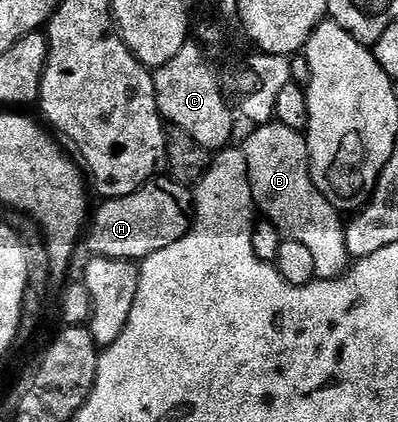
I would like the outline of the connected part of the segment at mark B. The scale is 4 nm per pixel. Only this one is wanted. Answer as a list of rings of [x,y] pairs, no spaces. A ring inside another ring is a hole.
[[[272,121],[261,126],[254,126],[243,142],[243,150],[247,157],[247,173],[251,181],[251,193],[256,210],[261,211],[268,222],[275,224],[286,239],[299,241],[315,256],[317,279],[339,279],[351,266],[347,237],[345,236],[346,220],[342,212],[334,209],[315,189],[313,174],[309,168],[309,141],[302,132],[287,129],[287,125]]]

